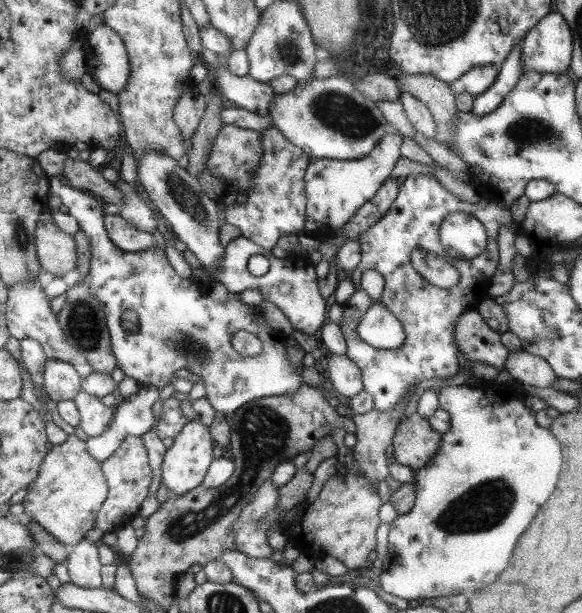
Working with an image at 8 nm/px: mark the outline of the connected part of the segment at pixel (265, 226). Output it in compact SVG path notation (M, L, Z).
M276 128L262 132L263 160L255 180L251 181L248 198L244 203L226 199L226 223L240 228L242 237L255 245L271 250L283 236L297 235L308 227L306 174L310 159L306 153L287 141Z

